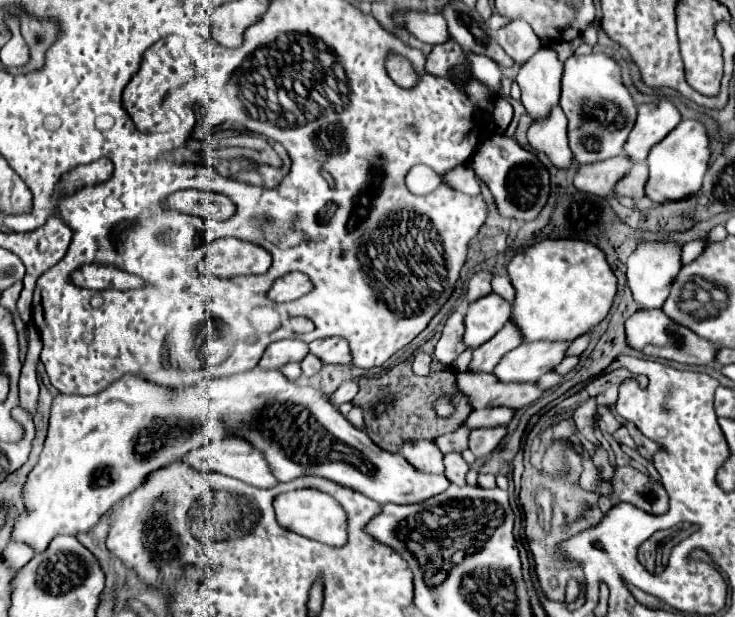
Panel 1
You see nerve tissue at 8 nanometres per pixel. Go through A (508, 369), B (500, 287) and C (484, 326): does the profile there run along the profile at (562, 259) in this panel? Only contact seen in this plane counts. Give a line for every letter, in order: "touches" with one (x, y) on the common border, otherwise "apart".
A: touches (547, 340)
B: touches (512, 285)
C: touches (511, 310)

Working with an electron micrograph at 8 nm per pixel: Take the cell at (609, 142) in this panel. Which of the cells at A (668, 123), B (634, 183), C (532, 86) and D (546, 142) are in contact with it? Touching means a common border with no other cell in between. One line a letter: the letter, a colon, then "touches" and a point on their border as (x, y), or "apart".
A: touches (630, 130)
B: apart
C: touches (561, 81)
D: touches (566, 131)

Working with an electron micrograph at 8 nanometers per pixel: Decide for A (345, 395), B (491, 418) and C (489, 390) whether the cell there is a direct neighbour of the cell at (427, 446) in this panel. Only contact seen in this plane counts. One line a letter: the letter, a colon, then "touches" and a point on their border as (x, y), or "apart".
A: apart
B: apart
C: apart

